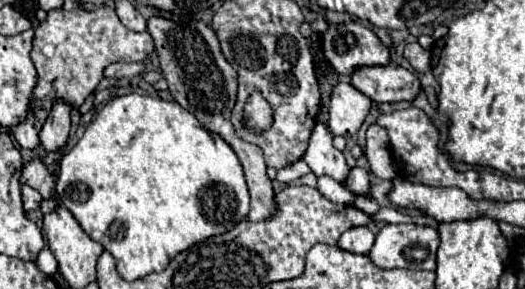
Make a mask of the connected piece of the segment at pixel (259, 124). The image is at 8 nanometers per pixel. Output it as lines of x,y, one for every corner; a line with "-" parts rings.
253,90
243,106
243,124
245,128
253,130
253,132
263,132
267,128
271,128
273,122
273,110
271,104
263,98
263,94
259,94
257,90

